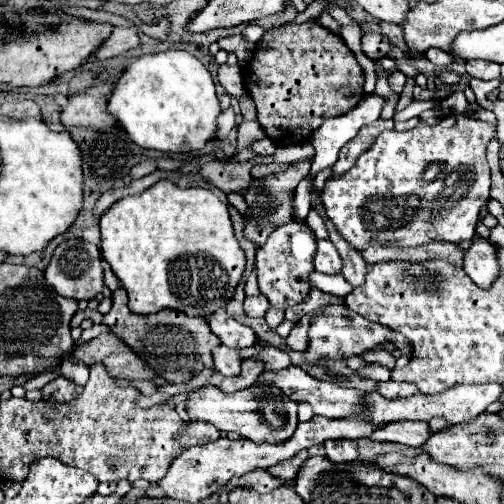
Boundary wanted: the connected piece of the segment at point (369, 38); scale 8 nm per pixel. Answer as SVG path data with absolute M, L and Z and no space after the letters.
M369 32L363 36L363 52L371 58L371 60L381 60L389 54L389 50L393 48L389 38L385 34L379 34L379 32Z

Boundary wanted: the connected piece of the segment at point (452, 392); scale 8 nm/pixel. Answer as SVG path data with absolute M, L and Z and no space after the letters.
M487 382L487 384L457 384L455 388L449 388L447 392L439 392L439 394L417 392L415 396L399 398L399 400L387 400L381 394L371 392L371 396L367 398L367 404L371 404L371 408L365 412L365 416L371 422L397 422L397 420L423 420L423 422L429 422L431 418L439 416L439 418L449 420L451 424L467 424L477 414L485 412L491 402L499 400L501 394L503 394L503 386L495 384L495 382Z

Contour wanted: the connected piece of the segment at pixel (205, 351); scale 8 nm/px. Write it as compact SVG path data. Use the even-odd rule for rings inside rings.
M123 288L113 292L113 308L103 316L103 324L107 324L115 336L119 336L133 352L137 352L159 376L171 384L185 384L203 368L213 368L211 350L221 344L201 316L187 316L171 308L151 316L133 314L127 308L127 294Z

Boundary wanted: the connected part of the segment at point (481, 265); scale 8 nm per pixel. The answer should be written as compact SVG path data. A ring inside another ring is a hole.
M477 238L465 252L467 256L463 256L463 270L469 274L469 278L481 288L491 286L497 276L497 248L487 238Z

